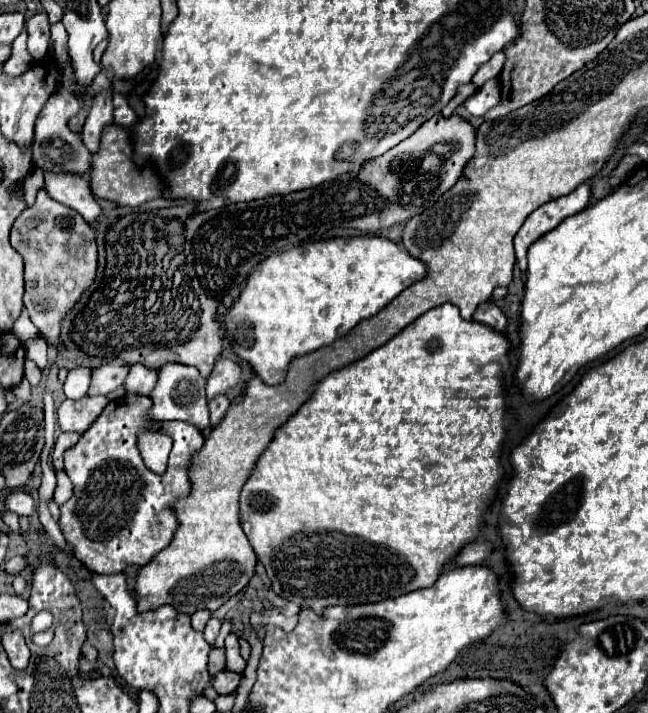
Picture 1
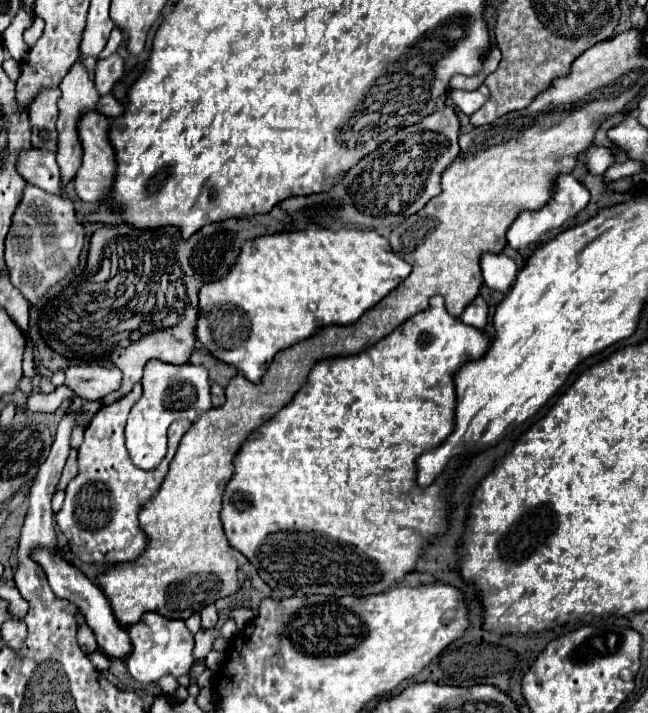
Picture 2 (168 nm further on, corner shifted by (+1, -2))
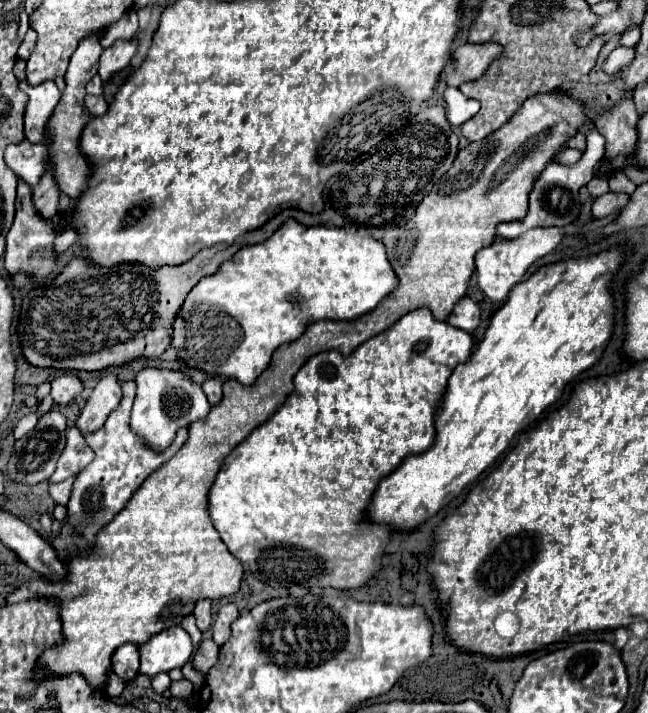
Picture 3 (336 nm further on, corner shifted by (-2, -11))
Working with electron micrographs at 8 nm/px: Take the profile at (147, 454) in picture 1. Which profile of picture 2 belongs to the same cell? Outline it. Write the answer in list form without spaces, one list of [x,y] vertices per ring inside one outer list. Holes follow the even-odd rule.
[[[148,361],[142,377],[142,397],[134,403],[126,425],[126,447],[130,459],[140,469],[154,469],[166,455],[166,431],[178,419],[194,421],[206,413],[210,405],[208,371],[200,365],[172,365],[162,361]]]

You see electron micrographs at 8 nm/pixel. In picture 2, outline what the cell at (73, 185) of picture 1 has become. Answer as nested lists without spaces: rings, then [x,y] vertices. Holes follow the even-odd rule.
[[[38,147],[20,151],[20,155],[16,159],[16,167],[18,167],[18,173],[30,185],[36,185],[36,187],[44,189],[46,193],[54,193],[54,195],[64,193],[60,187],[58,163],[56,163],[56,157],[52,151],[38,149]]]

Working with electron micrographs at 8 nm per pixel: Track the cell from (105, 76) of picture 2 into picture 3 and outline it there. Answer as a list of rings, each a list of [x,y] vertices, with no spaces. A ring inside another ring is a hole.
[[[137,38],[121,40],[119,44],[113,44],[111,48],[107,48],[101,54],[101,60],[99,60],[99,76],[101,76],[101,80],[107,82],[115,72],[129,66],[135,52],[137,52]]]

